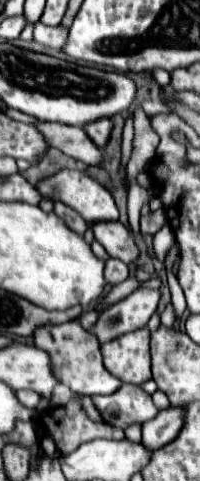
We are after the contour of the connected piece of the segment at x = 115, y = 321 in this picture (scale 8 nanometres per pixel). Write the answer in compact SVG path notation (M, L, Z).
M139 287L119 303L103 309L99 313L97 323L87 331L95 335L99 343L105 343L125 333L143 329L147 327L149 317L155 313L157 303L159 303L159 289L151 291Z

